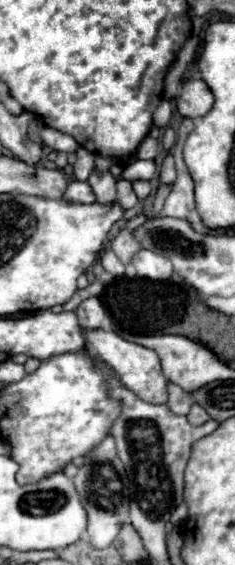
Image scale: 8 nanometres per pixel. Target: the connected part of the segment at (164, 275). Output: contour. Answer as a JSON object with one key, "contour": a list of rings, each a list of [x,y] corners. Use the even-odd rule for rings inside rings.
{"contour":[[[140,250],[134,260],[132,260],[136,274],[140,278],[148,278],[148,280],[170,280],[172,278],[172,264],[170,260],[166,260],[166,256],[160,256],[156,252],[150,250]]]}

